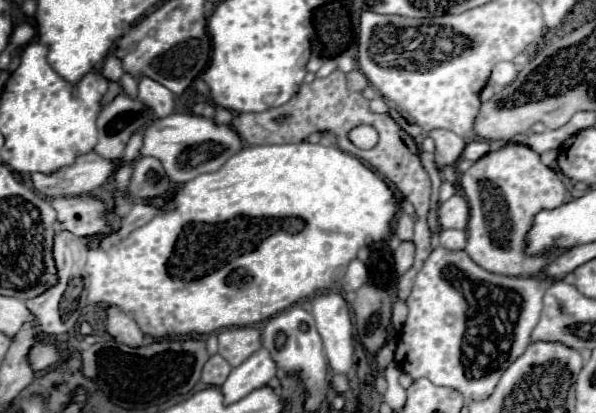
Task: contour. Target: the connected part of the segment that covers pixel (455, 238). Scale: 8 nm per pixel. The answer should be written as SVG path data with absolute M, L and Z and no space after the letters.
M440 230L440 246L448 250L464 250L466 232L462 230Z

